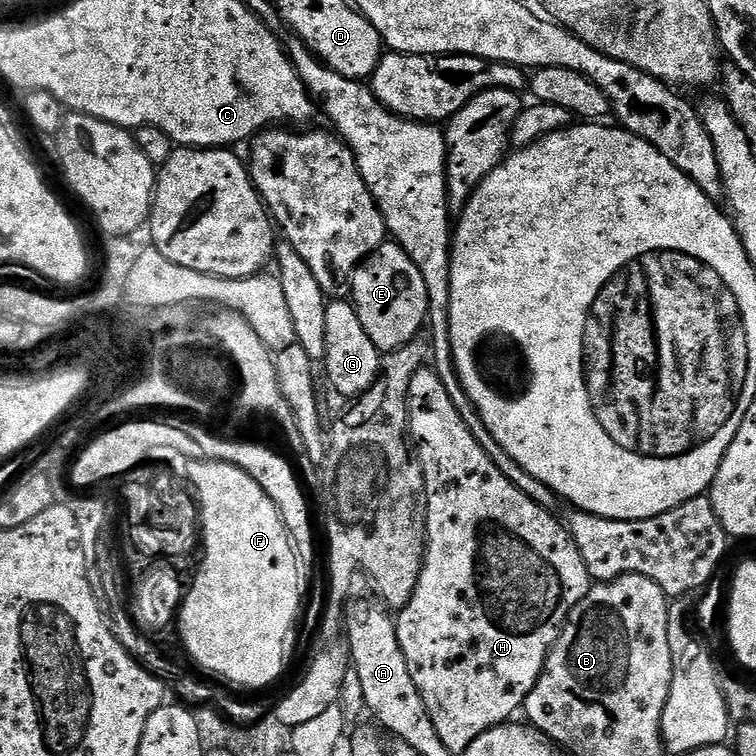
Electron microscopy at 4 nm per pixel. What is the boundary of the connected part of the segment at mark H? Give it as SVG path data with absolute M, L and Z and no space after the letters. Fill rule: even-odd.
M432 366L417 367L414 378L410 378L408 430L411 443L414 445L414 455L425 476L425 492L428 499L427 544L424 550L424 564L421 566L421 574L413 596L404 608L399 609L395 617L398 645L402 648L406 666L409 667L410 676L422 702L425 703L425 710L429 712L438 738L442 740L446 750L453 754L462 754L468 749L470 742L474 742L474 738L478 738L486 730L509 723L515 717L512 715L523 709L530 690L534 690L544 664L548 661L549 652L560 637L560 629L567 622L574 606L578 606L578 602L582 602L582 598L588 592L590 577L586 570L586 562L582 562L582 554L572 541L572 533L561 521L559 524L555 520L556 516L551 511L543 509L538 502L532 501L522 490L518 490L518 487L494 466L490 456L479 445L478 439L467 428L466 422L459 417L458 409L450 400L450 394L447 393L442 378Z

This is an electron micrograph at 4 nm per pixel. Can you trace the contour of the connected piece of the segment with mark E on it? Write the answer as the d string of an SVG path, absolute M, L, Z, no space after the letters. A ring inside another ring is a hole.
M385 242L380 245L380 249L371 252L361 264L356 267L356 272L350 281L350 303L356 307L358 322L362 322L370 342L382 354L391 354L400 348L408 348L411 340L420 332L420 327L425 327L428 318L428 296L426 282L423 281L422 274L411 258L395 242Z

